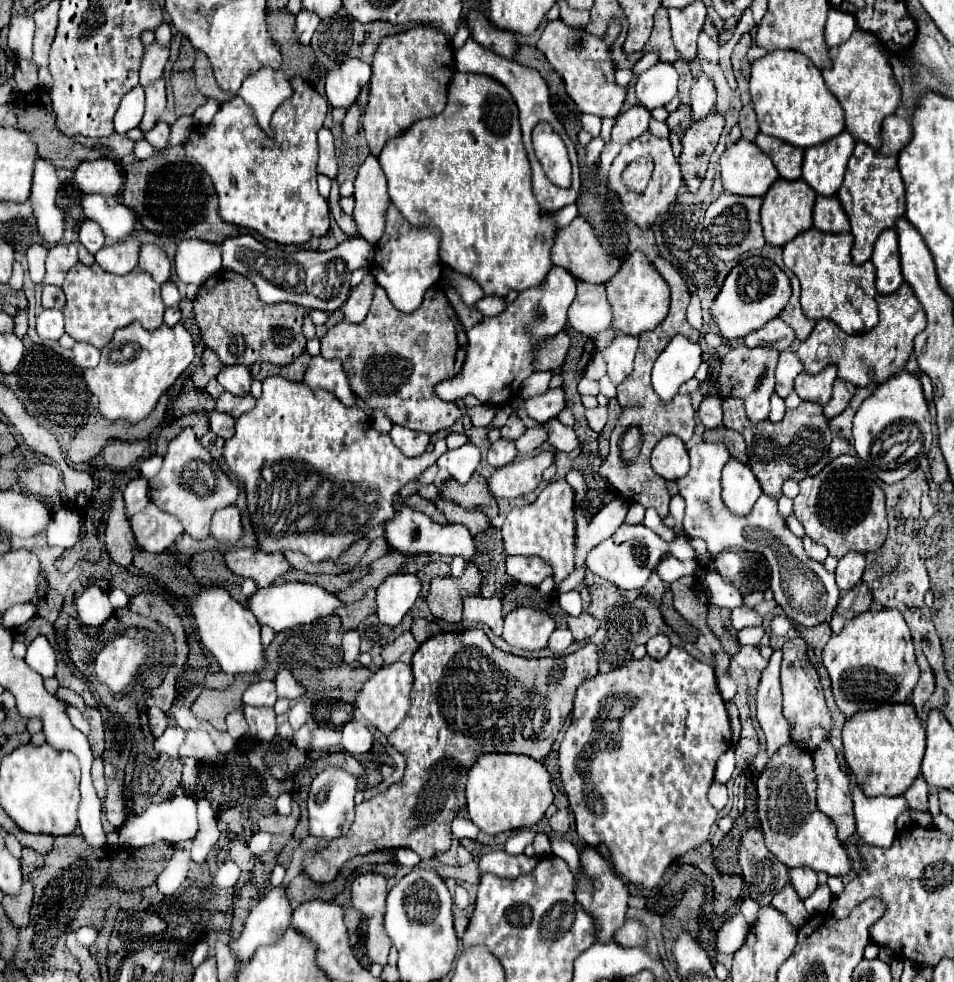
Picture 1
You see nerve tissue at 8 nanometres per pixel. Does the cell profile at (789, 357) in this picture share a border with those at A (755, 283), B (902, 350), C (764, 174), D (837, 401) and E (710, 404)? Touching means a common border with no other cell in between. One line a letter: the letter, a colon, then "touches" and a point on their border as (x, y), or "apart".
A: apart
B: touches (799, 358)
C: apart
D: apart
E: apart

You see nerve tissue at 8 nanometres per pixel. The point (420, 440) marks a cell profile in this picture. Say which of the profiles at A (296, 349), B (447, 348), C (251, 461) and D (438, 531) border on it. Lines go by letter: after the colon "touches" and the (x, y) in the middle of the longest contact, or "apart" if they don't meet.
A: apart
B: touches (412, 429)
C: touches (400, 450)
D: apart

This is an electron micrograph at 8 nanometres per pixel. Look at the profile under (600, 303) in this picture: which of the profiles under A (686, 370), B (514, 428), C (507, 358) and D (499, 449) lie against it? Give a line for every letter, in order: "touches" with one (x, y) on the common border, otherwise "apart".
A: apart
B: apart
C: touches (570, 304)
D: apart

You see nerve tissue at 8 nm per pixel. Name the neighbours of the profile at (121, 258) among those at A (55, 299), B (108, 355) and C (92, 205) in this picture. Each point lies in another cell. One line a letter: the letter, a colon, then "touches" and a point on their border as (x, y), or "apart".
A: apart
B: apart
C: touches (123, 240)

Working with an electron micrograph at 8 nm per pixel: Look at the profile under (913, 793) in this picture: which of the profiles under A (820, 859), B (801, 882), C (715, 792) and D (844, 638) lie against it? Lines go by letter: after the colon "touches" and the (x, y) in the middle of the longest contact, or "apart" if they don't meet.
A: apart
B: apart
C: apart
D: apart

